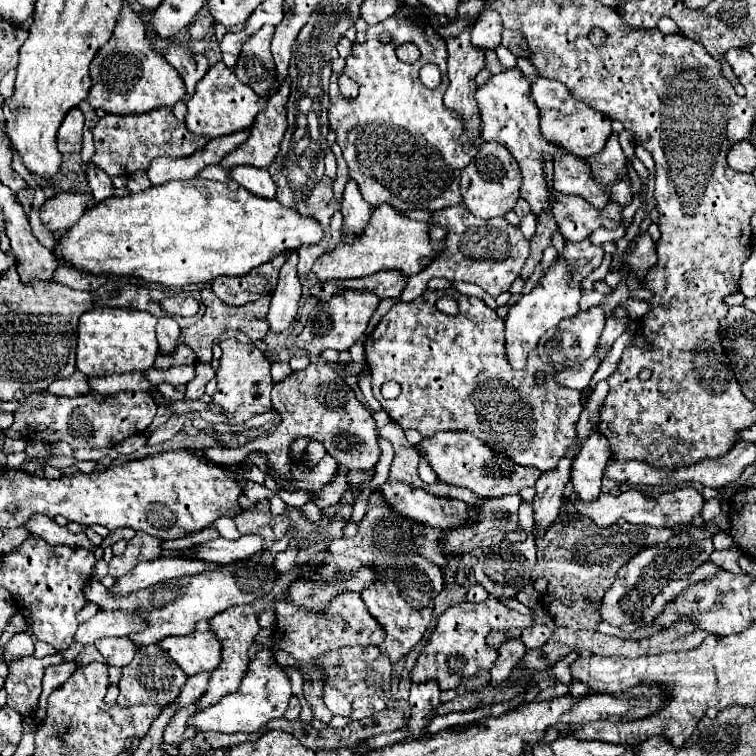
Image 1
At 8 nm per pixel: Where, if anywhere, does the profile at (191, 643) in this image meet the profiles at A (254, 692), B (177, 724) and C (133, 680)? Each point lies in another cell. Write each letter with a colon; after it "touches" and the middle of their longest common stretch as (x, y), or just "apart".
A: apart
B: apart
C: touches (173, 660)

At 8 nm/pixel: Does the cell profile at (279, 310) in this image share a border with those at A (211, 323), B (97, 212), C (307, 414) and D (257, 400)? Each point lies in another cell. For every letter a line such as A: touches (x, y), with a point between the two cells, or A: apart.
A: touches (267, 313)
B: touches (290, 250)
C: apart
D: apart

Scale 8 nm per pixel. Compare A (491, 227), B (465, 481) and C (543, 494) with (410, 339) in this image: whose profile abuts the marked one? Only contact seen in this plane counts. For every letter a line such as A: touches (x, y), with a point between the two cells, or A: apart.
A: touches (413, 299)
B: touches (487, 445)
C: touches (559, 458)

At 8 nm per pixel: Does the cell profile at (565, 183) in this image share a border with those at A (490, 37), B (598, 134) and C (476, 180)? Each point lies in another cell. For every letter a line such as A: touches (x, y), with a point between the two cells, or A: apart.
A: apart
B: touches (575, 155)
C: apart

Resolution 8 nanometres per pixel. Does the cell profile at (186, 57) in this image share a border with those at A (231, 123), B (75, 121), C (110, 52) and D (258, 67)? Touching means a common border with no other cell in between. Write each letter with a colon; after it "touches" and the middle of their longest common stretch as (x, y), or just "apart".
A: touches (197, 83)
B: apart
C: touches (177, 73)
D: apart

